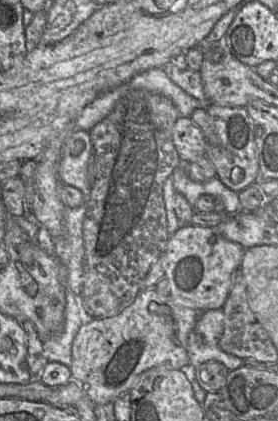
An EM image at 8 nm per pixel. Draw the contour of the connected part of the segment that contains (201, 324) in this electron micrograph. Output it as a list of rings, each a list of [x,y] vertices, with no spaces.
[[[221,308],[200,312],[194,330],[188,336],[188,365],[198,367],[207,361],[218,361],[229,371],[242,365],[241,358],[227,354],[219,348],[223,319],[224,315]]]

